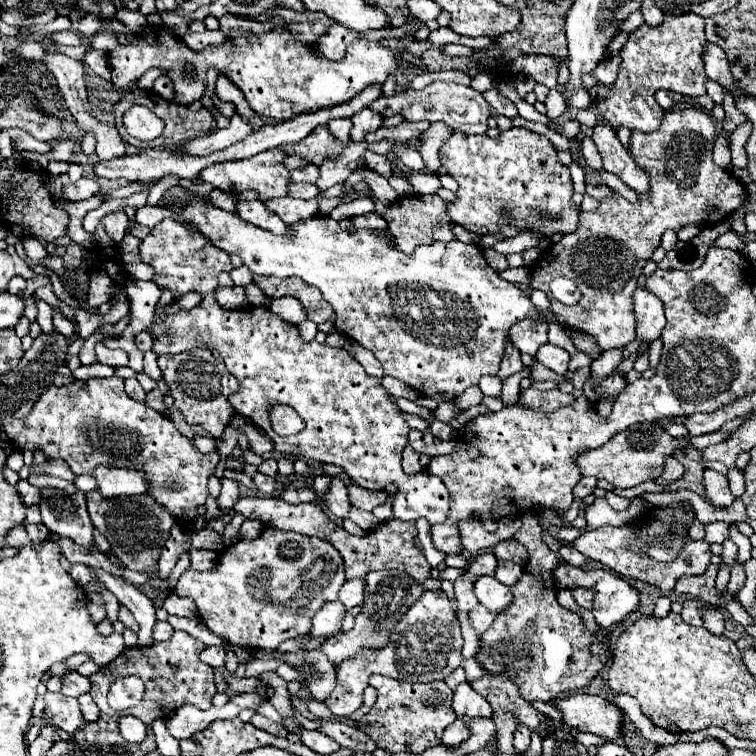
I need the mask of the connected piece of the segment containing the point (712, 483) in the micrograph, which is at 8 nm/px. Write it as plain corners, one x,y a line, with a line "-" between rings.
706,468
703,473
703,485
706,488
706,494
708,494
708,502
712,506
730,506
734,496
728,488
728,478
716,470
710,470

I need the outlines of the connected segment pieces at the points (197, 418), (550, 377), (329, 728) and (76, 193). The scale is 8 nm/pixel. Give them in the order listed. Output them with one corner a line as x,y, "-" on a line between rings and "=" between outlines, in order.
196,348
182,354
164,354
158,358
158,366
162,370
166,384
170,386
174,404
182,410
186,422
190,426
202,426
206,434
218,438
224,426
234,416
234,410
228,404
228,396
240,388
236,378
226,370
218,350
=
536,360
536,362
530,366
529,370
533,375
534,381
554,381
559,383
560,381
564,380
564,377
560,378
560,376
554,374
551,370
546,368
543,364
540,364
=
316,720
318,730
324,732
326,736
334,738
342,748
350,748
356,752
364,752
366,750
366,736
360,728
348,726
346,722
338,722
338,720
=
62,174
62,185
64,194
72,200
72,202
78,202
78,200
86,200
90,196
96,196
100,192
100,186
96,180
92,178
80,178
76,184
70,182
67,174

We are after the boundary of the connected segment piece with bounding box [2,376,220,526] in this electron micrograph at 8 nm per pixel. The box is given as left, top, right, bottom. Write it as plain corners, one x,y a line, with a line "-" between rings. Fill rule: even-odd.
118,376
112,378
90,378
90,380
74,380
72,384
56,388
54,384
48,386
48,390
42,394
42,398
36,400
32,412
18,420
18,418
4,418
2,428
8,436
8,440
16,442
20,450
36,450
42,448
42,452
50,458
62,458
70,464
74,474
92,474
98,464
106,466
126,466
136,468
144,474
148,482
148,494
170,512
174,522
178,526
190,526
198,518
198,506
204,506
208,498
208,476
216,470
220,456
218,452
202,454
194,450
194,446
174,428
172,420
144,402
132,400
124,390
124,380
-
90,424
104,424
108,428
90,428

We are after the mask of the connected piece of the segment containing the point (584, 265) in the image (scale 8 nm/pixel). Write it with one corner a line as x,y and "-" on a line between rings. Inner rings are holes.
684,108
684,110
670,110
664,114
662,126
656,132
632,132
630,136
630,148
628,154
636,162
640,170
644,170
650,176
650,194
644,194
638,198
638,202
628,202
618,192
612,192
610,196
600,200
600,206
592,212
580,214
580,226
576,232
566,234
558,244
550,248
546,256
542,256
530,270
532,276
532,288
544,290
544,294
550,298
552,312
556,320
568,330
582,332
596,340
602,352
612,348
626,346
636,336
636,320
634,320
634,304
632,304
632,292
638,286
638,276
644,264
652,258
652,252
660,246
660,236
664,230
680,232
686,226
712,226
724,218
728,218
734,210
742,206
746,200
746,188
742,182
738,182
728,170
722,170
712,162
712,148
716,140
716,124
710,112
702,108
-
558,276
570,278
578,284
582,296
588,296
588,310
584,310
582,304
566,306
558,302
550,294
550,282

